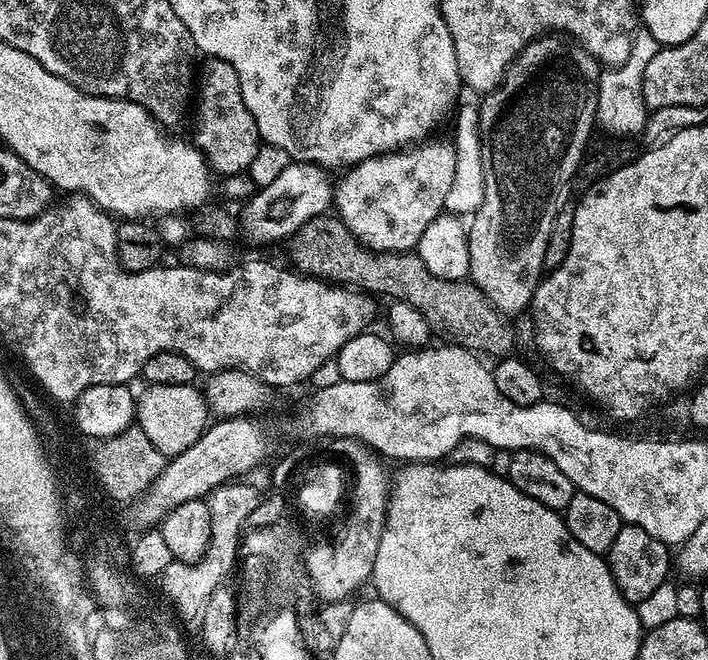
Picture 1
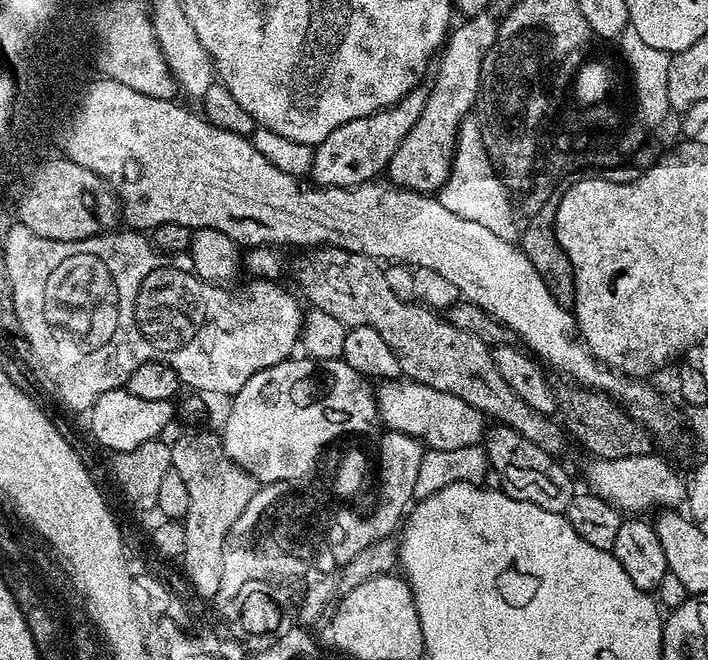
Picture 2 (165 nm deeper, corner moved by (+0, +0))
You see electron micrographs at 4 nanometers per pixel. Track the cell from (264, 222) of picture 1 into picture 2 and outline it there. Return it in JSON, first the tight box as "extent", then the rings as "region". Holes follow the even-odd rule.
{"extent":[310,86,429,188],"region":[[[421,86],[406,95],[391,108],[370,114],[366,118],[354,118],[346,126],[338,126],[320,144],[315,145],[310,180],[322,188],[356,188],[359,184],[371,184],[376,176],[387,169],[390,158],[402,146],[406,134],[418,122],[428,101],[429,89]]]}

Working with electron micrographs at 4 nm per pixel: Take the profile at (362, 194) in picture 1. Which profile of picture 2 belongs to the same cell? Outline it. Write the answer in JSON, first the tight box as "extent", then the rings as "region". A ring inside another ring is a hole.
{"extent":[386,14,497,194],"region":[[[484,14],[472,16],[460,22],[464,24],[457,23],[451,29],[438,60],[440,70],[436,81],[430,84],[426,106],[388,163],[386,176],[395,187],[432,194],[446,182],[452,169],[452,155],[456,153],[456,135],[462,121],[469,119],[475,109],[476,95],[480,92],[482,62],[496,41],[497,21],[488,19],[492,18]]]}

